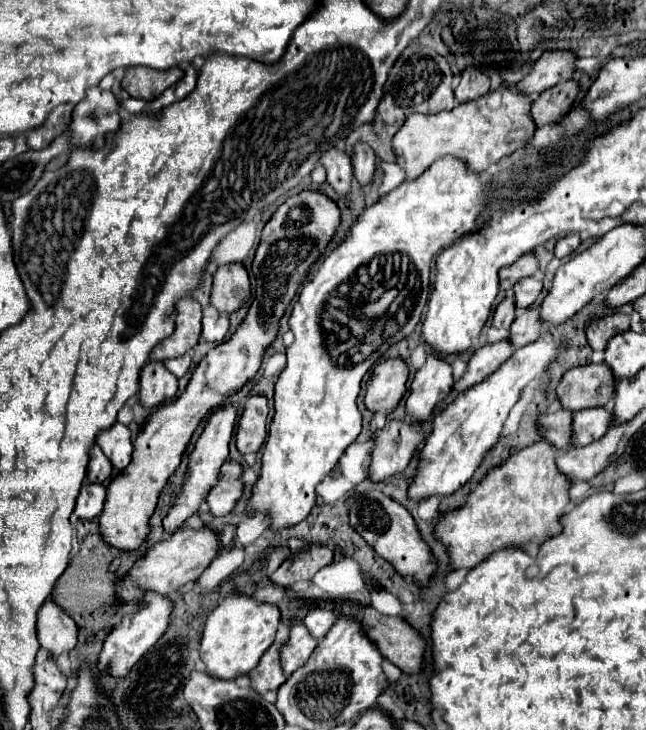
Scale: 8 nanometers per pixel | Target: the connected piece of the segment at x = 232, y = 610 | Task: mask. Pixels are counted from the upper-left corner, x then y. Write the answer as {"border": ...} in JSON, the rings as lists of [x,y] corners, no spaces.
{"border":[[[243,593],[227,595],[207,617],[201,639],[201,661],[207,665],[209,673],[217,675],[219,679],[235,679],[241,673],[249,673],[273,645],[279,623],[281,611],[277,605],[261,603]]]}

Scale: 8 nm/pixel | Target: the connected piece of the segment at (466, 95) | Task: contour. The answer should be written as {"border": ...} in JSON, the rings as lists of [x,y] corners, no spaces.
{"border":[[[465,69],[461,73],[461,83],[459,87],[455,89],[455,97],[459,103],[463,101],[473,101],[473,99],[479,99],[483,95],[487,95],[491,91],[491,81],[485,73],[481,73],[479,69]]]}

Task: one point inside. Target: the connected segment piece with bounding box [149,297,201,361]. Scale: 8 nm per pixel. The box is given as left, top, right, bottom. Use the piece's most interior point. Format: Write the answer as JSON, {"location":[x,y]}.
{"location":[187,331]}

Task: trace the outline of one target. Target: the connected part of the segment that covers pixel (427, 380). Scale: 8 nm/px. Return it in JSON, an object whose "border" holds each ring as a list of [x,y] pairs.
{"border":[[[427,355],[425,365],[415,373],[415,379],[411,383],[411,393],[407,399],[407,417],[411,421],[431,421],[433,409],[437,403],[441,403],[453,387],[453,373],[451,365],[437,357]]]}

